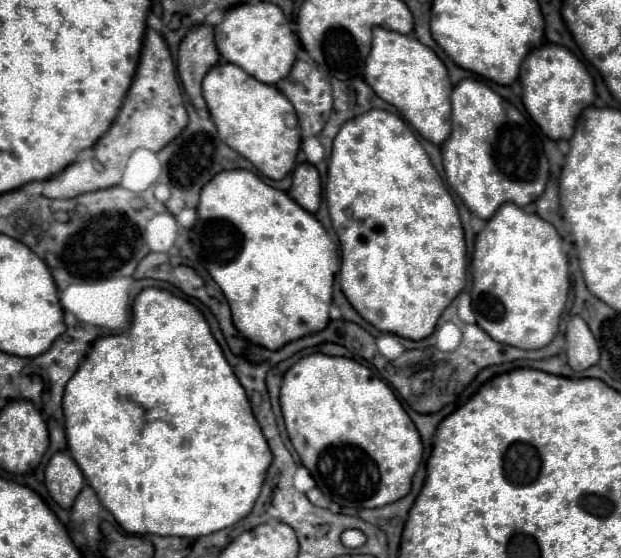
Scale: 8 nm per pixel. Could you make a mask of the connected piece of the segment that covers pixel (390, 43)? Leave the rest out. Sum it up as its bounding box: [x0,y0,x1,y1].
[366,26,450,144]

